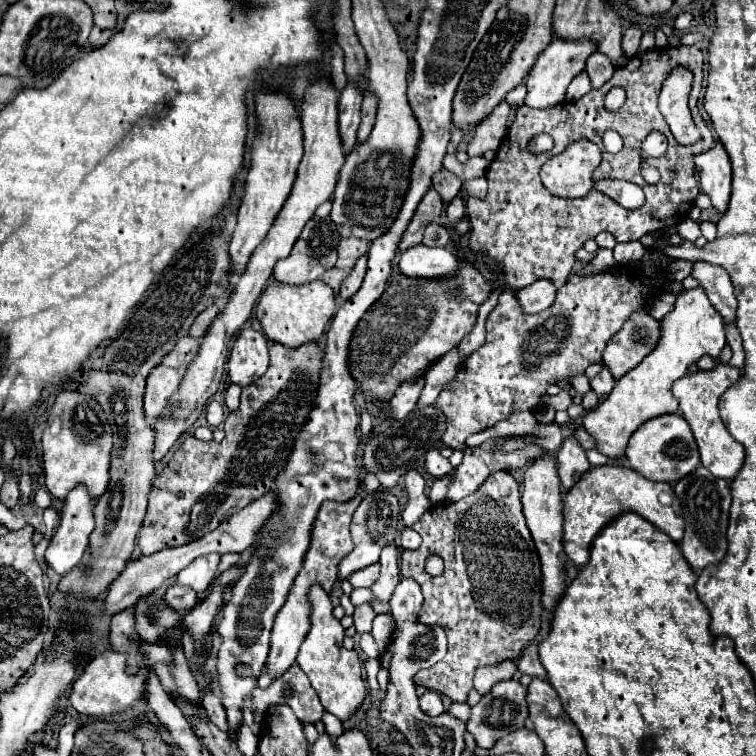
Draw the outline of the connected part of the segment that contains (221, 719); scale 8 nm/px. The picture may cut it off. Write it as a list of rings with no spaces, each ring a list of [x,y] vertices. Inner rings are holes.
[[[205,693],[205,695],[203,695],[203,709],[207,711],[209,719],[211,719],[221,731],[227,731],[227,733],[229,733],[227,715],[225,715],[225,709],[223,709],[223,703],[221,703],[221,697],[219,697],[219,695],[215,695],[215,693]]]

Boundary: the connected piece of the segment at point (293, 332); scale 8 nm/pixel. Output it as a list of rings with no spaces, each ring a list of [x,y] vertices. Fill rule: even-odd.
[[[275,281],[265,289],[255,307],[255,317],[259,319],[267,339],[273,343],[281,343],[283,347],[299,347],[317,341],[335,313],[335,293],[323,281],[311,281],[305,285],[281,285]]]

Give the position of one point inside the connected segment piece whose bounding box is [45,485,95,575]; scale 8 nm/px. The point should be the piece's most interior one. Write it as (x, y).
(68, 544)

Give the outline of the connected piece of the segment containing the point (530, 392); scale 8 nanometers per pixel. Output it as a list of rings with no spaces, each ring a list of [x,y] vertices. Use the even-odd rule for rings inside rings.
[[[625,271],[587,277],[571,275],[557,291],[555,303],[533,315],[519,309],[515,291],[505,289],[487,317],[485,343],[463,361],[459,373],[443,387],[433,403],[433,407],[443,411],[447,421],[441,441],[451,449],[463,449],[463,441],[469,435],[493,427],[513,411],[535,409],[545,389],[553,385],[557,377],[571,379],[583,373],[591,363],[601,363],[607,341],[633,311],[645,309],[647,305],[649,299],[639,283],[631,281]]]

